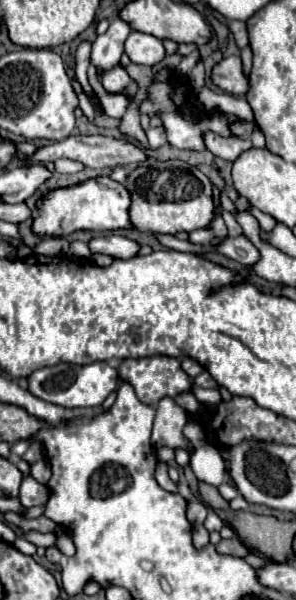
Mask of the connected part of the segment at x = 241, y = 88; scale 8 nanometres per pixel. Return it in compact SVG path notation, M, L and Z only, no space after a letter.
M229 55L223 57L211 71L211 81L215 87L219 87L221 91L229 93L229 95L245 95L249 89L249 83L243 75L243 67L241 67L241 59L237 55Z

